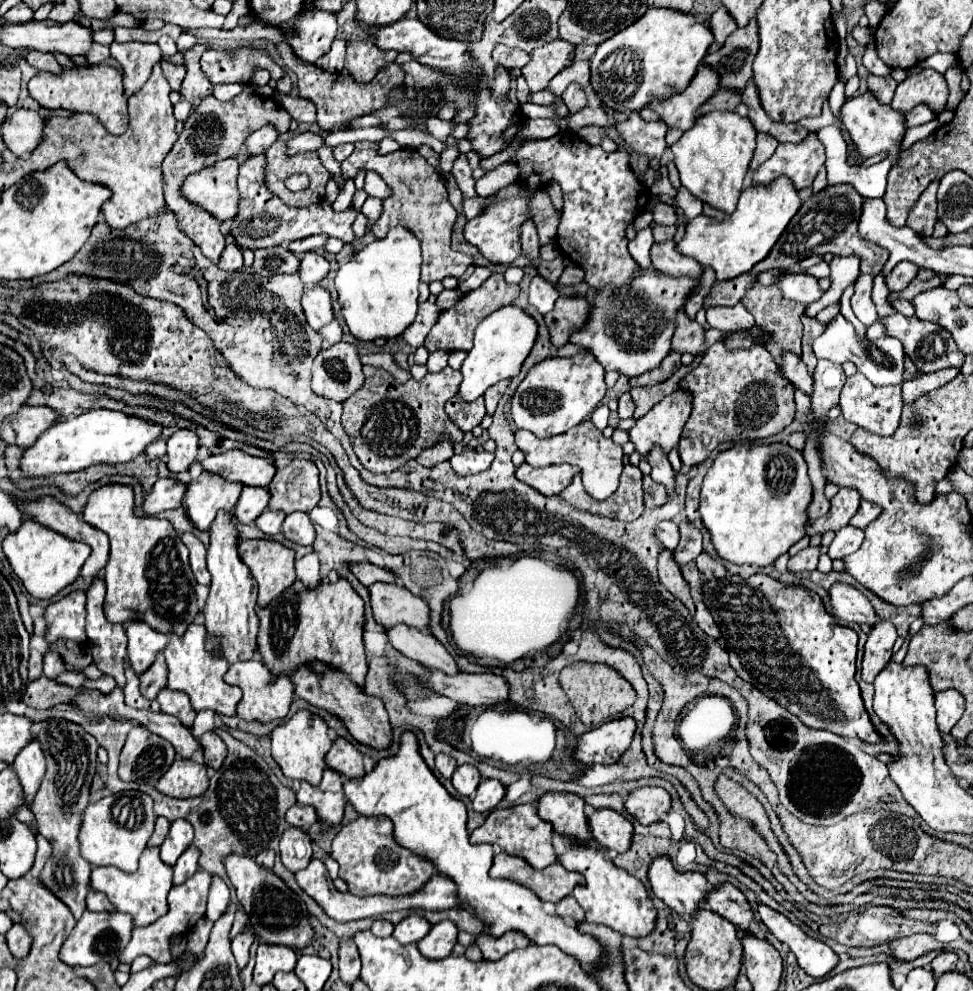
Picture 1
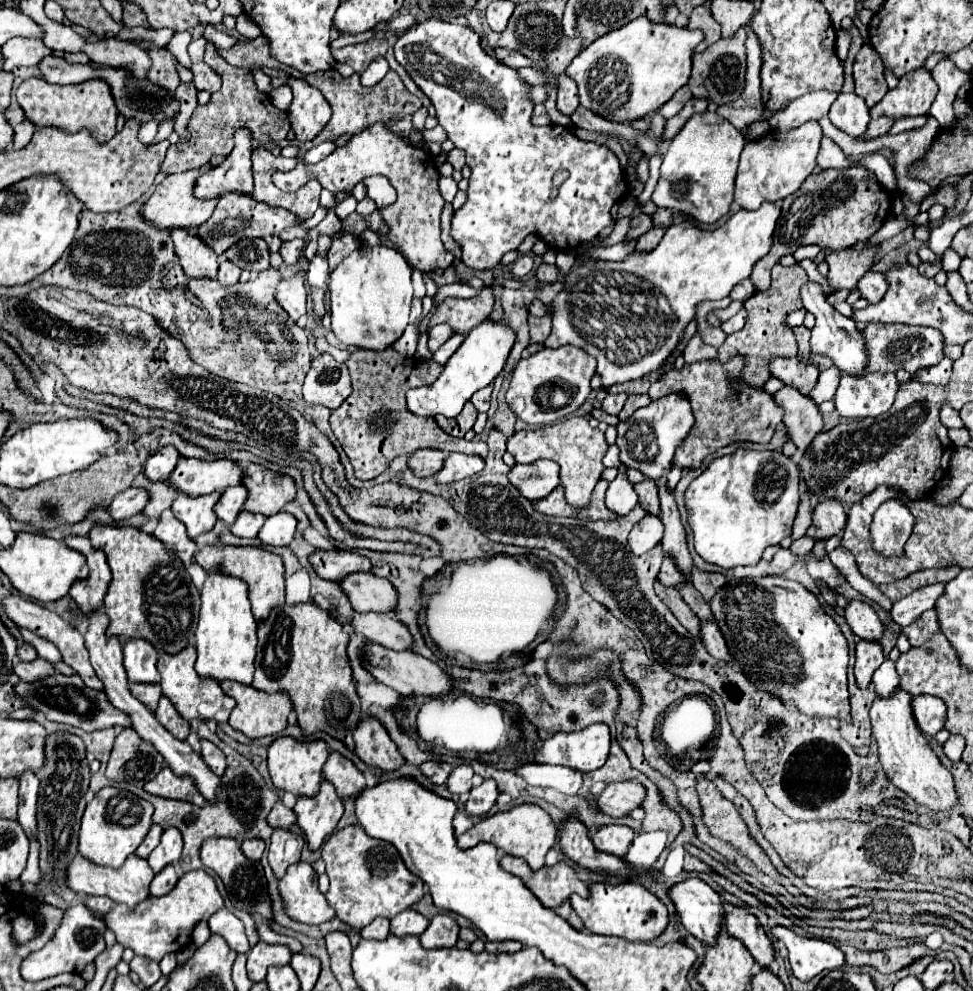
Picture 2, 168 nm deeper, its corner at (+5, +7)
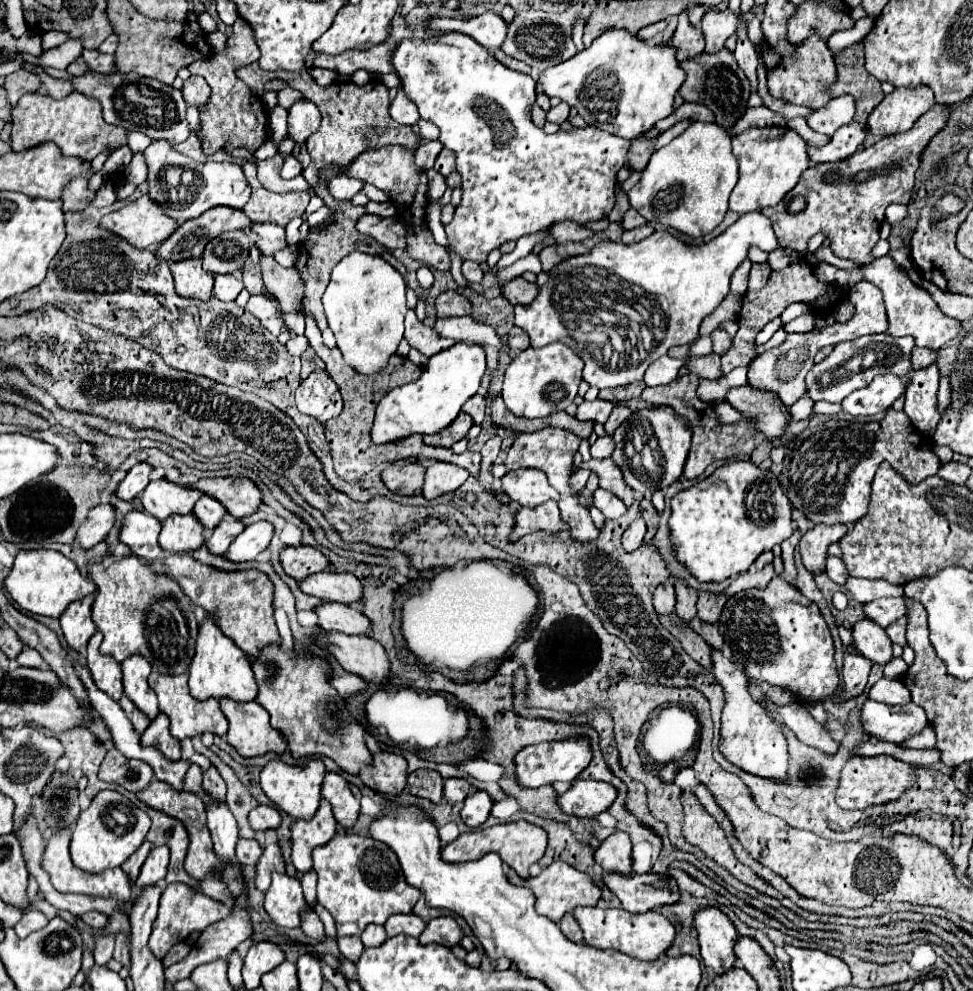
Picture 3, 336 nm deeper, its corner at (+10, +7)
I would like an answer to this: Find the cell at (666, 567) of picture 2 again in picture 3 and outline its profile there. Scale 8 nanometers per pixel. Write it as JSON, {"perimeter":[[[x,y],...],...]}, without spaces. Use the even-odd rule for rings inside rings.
{"perimeter":[[[669,581],[657,585],[657,589],[653,593],[653,605],[655,605],[657,613],[671,613],[673,611],[675,591],[673,591],[673,585]]]}

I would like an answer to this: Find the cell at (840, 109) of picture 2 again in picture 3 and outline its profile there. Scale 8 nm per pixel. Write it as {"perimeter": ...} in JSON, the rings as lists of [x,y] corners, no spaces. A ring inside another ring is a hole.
{"perimeter":[[[841,95],[831,99],[825,107],[815,109],[809,117],[807,123],[811,129],[823,135],[833,135],[841,125],[851,123],[855,117],[855,101],[849,95]]]}

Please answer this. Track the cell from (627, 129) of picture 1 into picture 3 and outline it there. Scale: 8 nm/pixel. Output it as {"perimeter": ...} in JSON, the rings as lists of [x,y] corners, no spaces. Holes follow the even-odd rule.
{"perimeter":[[[457,31],[401,41],[393,53],[393,67],[403,81],[407,97],[417,103],[419,115],[439,127],[439,141],[457,157],[457,171],[463,179],[463,199],[455,209],[453,221],[445,225],[445,233],[451,249],[459,253],[463,261],[485,263],[487,255],[505,241],[517,241],[527,233],[549,229],[565,219],[577,225],[607,219],[615,205],[615,175],[627,163],[629,139],[615,137],[593,125],[547,135],[531,121],[535,79],[501,65],[483,45],[477,45],[473,37]]]}

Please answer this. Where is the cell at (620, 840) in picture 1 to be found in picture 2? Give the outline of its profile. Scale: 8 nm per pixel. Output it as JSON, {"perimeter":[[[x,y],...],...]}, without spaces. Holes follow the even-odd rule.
{"perimeter":[[[606,825],[606,827],[602,827],[602,829],[598,829],[594,833],[592,843],[594,843],[594,847],[598,851],[610,853],[610,855],[616,855],[616,857],[624,859],[632,839],[634,839],[634,831],[630,827],[624,827],[624,825]]]}

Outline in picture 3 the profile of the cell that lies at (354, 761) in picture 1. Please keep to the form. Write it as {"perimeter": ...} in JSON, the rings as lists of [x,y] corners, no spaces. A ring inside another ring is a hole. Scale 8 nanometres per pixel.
{"perimeter":[[[329,771],[323,779],[323,797],[333,805],[335,819],[341,827],[351,827],[359,817],[359,787],[349,783],[343,775]]]}

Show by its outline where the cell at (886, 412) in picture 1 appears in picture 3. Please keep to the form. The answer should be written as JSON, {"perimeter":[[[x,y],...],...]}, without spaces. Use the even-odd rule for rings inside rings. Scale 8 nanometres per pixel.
{"perimeter":[[[877,375],[867,387],[853,391],[841,401],[841,407],[849,415],[877,415],[893,405],[893,401],[905,393],[905,379],[897,375]]]}

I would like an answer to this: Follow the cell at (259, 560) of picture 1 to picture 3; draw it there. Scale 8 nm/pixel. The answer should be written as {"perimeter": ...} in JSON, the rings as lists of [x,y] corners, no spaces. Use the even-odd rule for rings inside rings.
{"perimeter":[[[189,553],[167,555],[163,559],[163,565],[167,565],[165,573],[171,575],[181,585],[181,589],[185,591],[185,595],[191,597],[193,603],[201,605],[209,613],[217,613],[217,625],[221,625],[221,631],[249,655],[249,661],[255,661],[261,647],[279,641],[273,617],[275,585],[263,571],[259,569],[221,571],[197,561]]]}

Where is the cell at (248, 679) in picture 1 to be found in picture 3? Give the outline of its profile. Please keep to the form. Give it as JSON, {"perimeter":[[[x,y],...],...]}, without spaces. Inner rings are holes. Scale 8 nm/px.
{"perimeter":[[[223,697],[221,711],[229,721],[229,731],[225,739],[243,757],[263,755],[267,751],[283,753],[287,749],[285,737],[281,737],[281,731],[275,731],[269,725],[269,713],[257,701],[239,703]]]}

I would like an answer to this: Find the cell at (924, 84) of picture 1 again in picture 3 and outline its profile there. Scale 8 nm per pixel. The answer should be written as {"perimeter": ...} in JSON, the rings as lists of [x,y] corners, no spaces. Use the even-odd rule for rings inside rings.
{"perimeter":[[[927,85],[917,89],[897,87],[893,93],[885,95],[885,99],[873,109],[867,119],[867,129],[877,137],[903,133],[933,105],[935,99]]]}

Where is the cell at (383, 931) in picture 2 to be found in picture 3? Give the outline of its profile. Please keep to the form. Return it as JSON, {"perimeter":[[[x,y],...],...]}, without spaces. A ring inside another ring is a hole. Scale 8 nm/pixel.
{"perimeter":[[[367,925],[361,933],[361,941],[365,947],[379,947],[387,939],[383,925]]]}

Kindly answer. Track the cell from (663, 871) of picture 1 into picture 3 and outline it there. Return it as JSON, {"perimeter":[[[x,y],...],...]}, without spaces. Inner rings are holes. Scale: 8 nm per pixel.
{"perimeter":[[[703,907],[695,911],[693,927],[697,931],[703,963],[711,967],[715,975],[731,969],[737,959],[733,953],[737,931],[731,919],[717,907]]]}

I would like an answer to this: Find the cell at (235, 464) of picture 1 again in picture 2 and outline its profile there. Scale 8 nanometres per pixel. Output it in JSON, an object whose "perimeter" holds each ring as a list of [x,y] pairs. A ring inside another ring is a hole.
{"perimeter":[[[180,459],[176,469],[168,477],[168,485],[174,487],[178,493],[184,493],[188,497],[198,497],[198,495],[208,495],[208,493],[222,493],[226,487],[240,485],[242,481],[242,467],[234,461],[228,459],[218,459],[218,461],[198,461],[198,459]]]}

